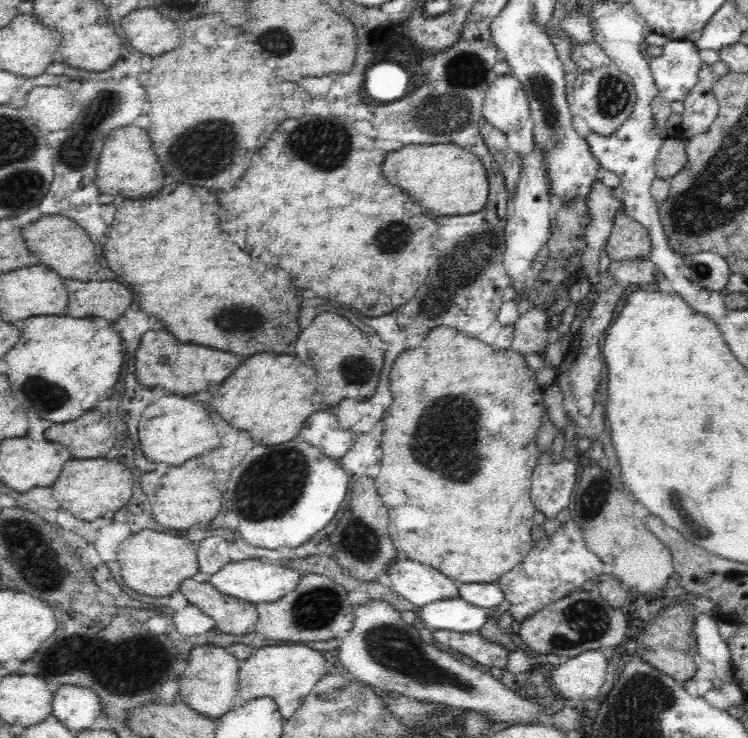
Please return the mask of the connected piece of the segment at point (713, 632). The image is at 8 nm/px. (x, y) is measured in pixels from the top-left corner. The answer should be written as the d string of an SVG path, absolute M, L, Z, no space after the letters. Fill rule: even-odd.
M695 612L693 631L696 634L697 653L714 664L721 680L728 680L730 678L731 652L727 648L727 644L722 641L714 619L710 615Z

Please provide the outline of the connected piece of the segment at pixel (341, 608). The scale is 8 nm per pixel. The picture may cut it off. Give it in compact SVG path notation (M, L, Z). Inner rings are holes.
M304 575L298 586L280 600L255 605L258 620L253 630L276 643L328 641L345 635L353 627L355 605L346 589L326 576Z

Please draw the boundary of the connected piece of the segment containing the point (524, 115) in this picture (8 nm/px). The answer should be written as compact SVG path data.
M510 74L494 79L483 100L481 114L504 134L520 130L531 114L522 83Z

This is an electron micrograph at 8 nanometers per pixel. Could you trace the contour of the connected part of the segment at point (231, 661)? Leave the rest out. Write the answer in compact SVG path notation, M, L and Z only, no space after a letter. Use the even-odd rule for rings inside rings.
M207 644L196 646L196 648L193 648L188 653L187 662L188 665L186 666L184 674L179 677L178 696L180 696L192 710L216 721L236 706L234 699L238 696L239 665L241 662L228 649Z

